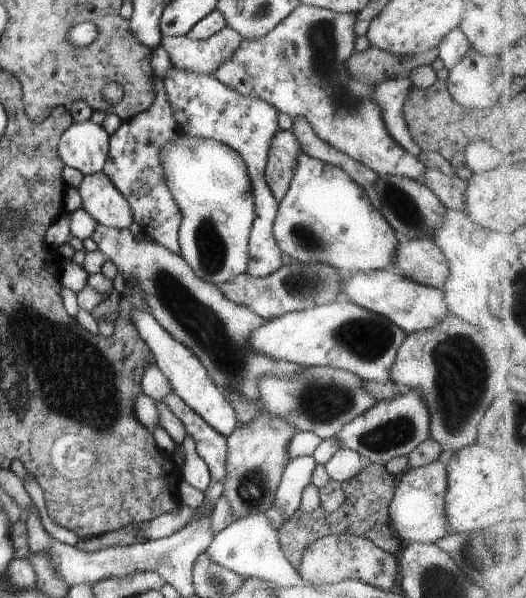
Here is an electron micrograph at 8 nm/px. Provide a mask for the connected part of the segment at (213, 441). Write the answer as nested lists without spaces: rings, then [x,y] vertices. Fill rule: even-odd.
[[[168,393],[162,401],[166,407],[174,414],[174,417],[178,418],[178,421],[182,423],[186,430],[186,435],[194,441],[196,453],[200,456],[200,459],[207,465],[209,471],[208,487],[204,489],[204,503],[201,503],[196,509],[191,510],[191,519],[198,517],[200,513],[206,513],[208,509],[212,509],[216,499],[220,497],[223,490],[223,483],[225,478],[225,461],[226,461],[226,438],[222,437],[218,431],[214,431],[213,427],[210,427],[208,423],[204,423],[204,419],[200,419],[199,415],[196,415],[188,405],[182,401],[175,393]]]

